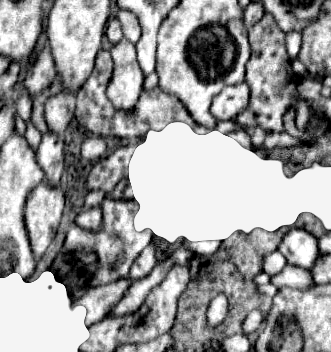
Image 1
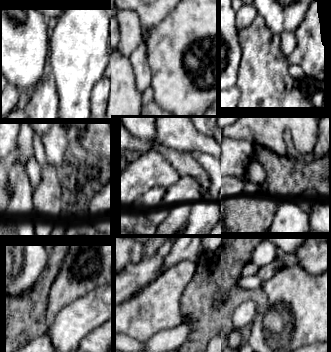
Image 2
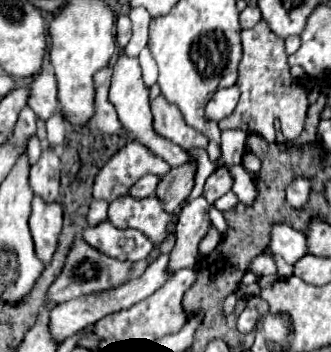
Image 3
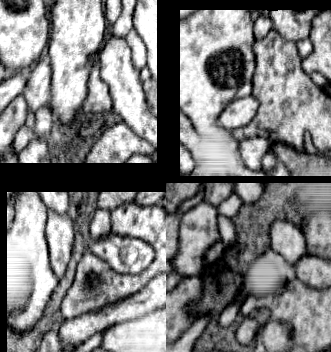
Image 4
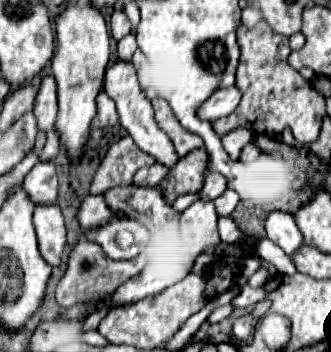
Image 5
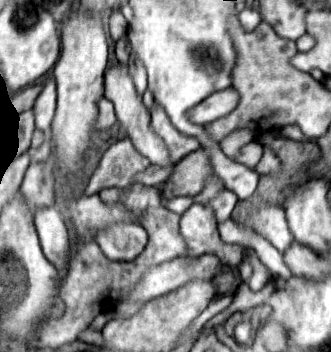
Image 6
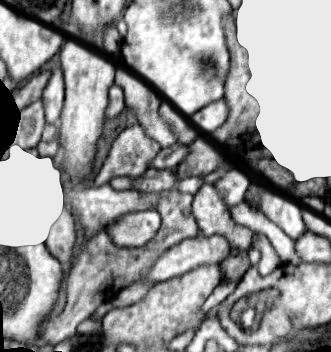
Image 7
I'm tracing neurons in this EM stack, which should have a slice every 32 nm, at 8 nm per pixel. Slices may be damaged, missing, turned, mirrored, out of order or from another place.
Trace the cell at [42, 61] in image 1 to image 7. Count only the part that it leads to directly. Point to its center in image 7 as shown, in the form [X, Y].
[53, 95]

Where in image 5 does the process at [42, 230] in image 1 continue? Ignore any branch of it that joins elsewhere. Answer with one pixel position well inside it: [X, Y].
[49, 223]

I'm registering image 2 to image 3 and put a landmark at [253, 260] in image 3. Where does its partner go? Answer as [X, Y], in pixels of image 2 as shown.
[250, 251]

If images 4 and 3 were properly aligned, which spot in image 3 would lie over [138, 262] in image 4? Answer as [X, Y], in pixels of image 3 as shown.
[137, 251]

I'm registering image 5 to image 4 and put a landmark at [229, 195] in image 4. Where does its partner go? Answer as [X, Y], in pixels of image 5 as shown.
[227, 192]

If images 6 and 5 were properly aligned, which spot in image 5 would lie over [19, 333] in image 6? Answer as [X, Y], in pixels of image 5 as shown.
[14, 339]

